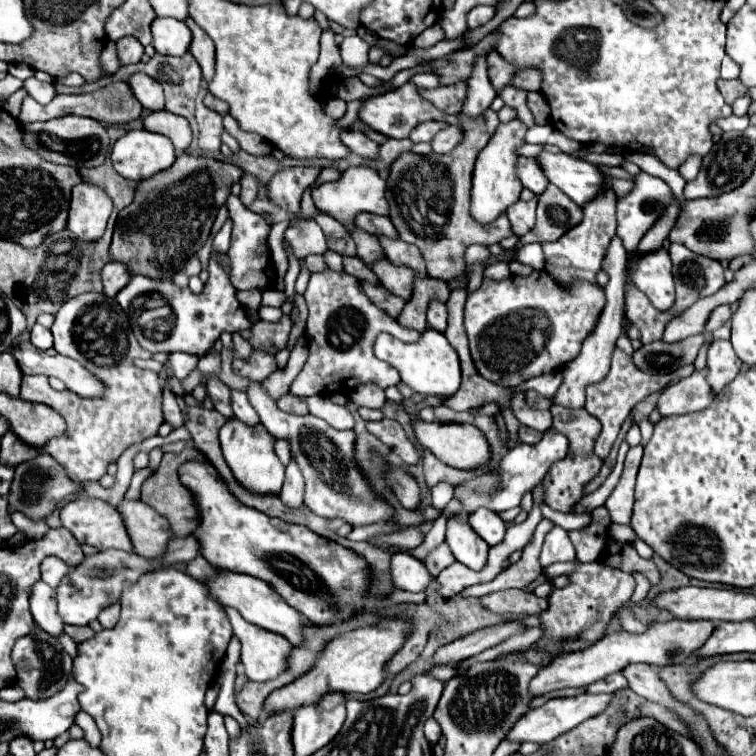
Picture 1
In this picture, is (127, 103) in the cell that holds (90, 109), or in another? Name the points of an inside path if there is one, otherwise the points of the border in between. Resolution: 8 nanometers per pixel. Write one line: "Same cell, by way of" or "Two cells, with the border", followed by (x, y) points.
Same cell, by way of (108, 103)

